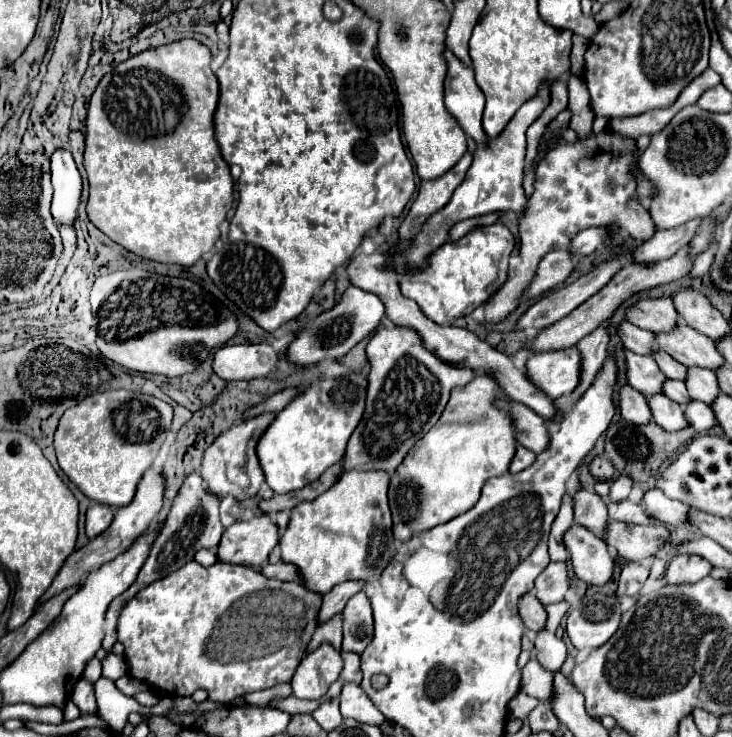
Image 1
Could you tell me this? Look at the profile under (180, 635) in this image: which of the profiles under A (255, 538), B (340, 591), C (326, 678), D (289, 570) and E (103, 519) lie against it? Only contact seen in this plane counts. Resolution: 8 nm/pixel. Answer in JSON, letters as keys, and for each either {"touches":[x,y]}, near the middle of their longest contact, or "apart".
{"A":{"touches":[232,563]},"B":{"touches":[320,608]},"C":{"touches":[297,666]},"D":{"touches":[276,579]},"E":"apart"}

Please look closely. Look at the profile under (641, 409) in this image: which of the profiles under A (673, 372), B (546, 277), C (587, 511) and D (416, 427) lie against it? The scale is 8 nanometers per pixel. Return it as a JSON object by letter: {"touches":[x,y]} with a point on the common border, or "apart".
{"A":"apart","B":"apart","C":"apart","D":"apart"}

